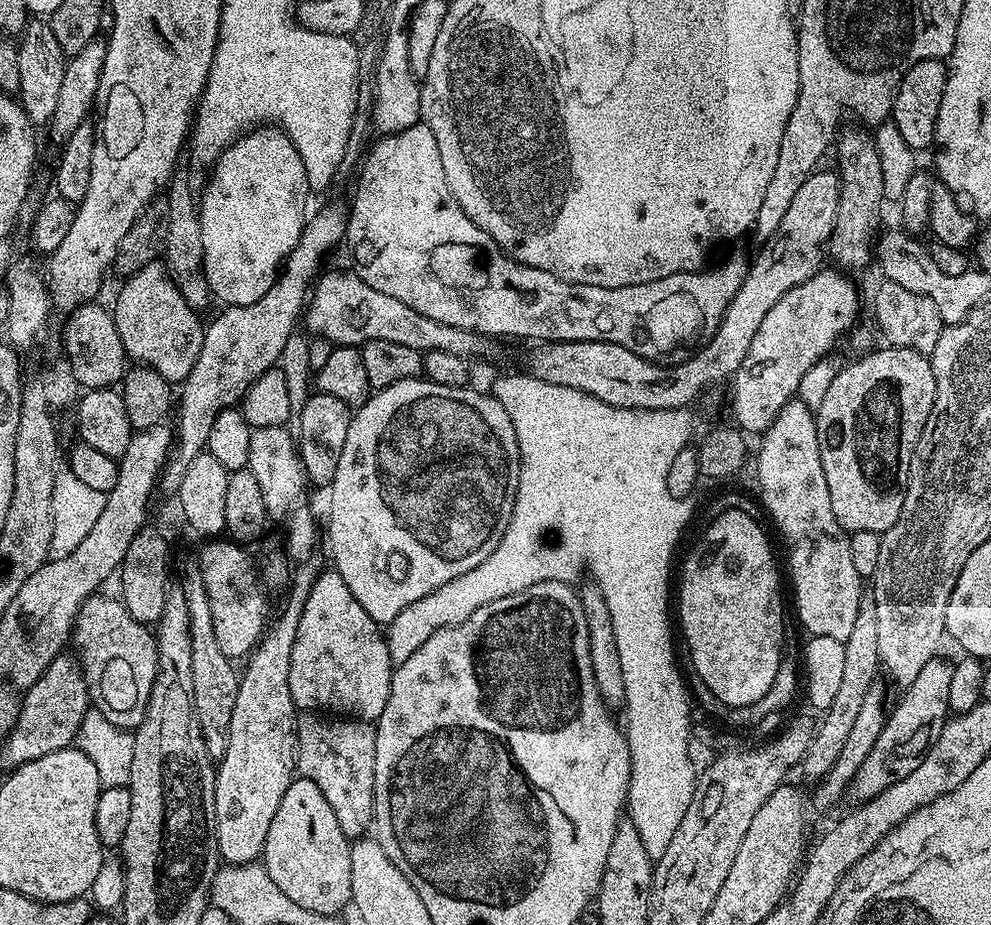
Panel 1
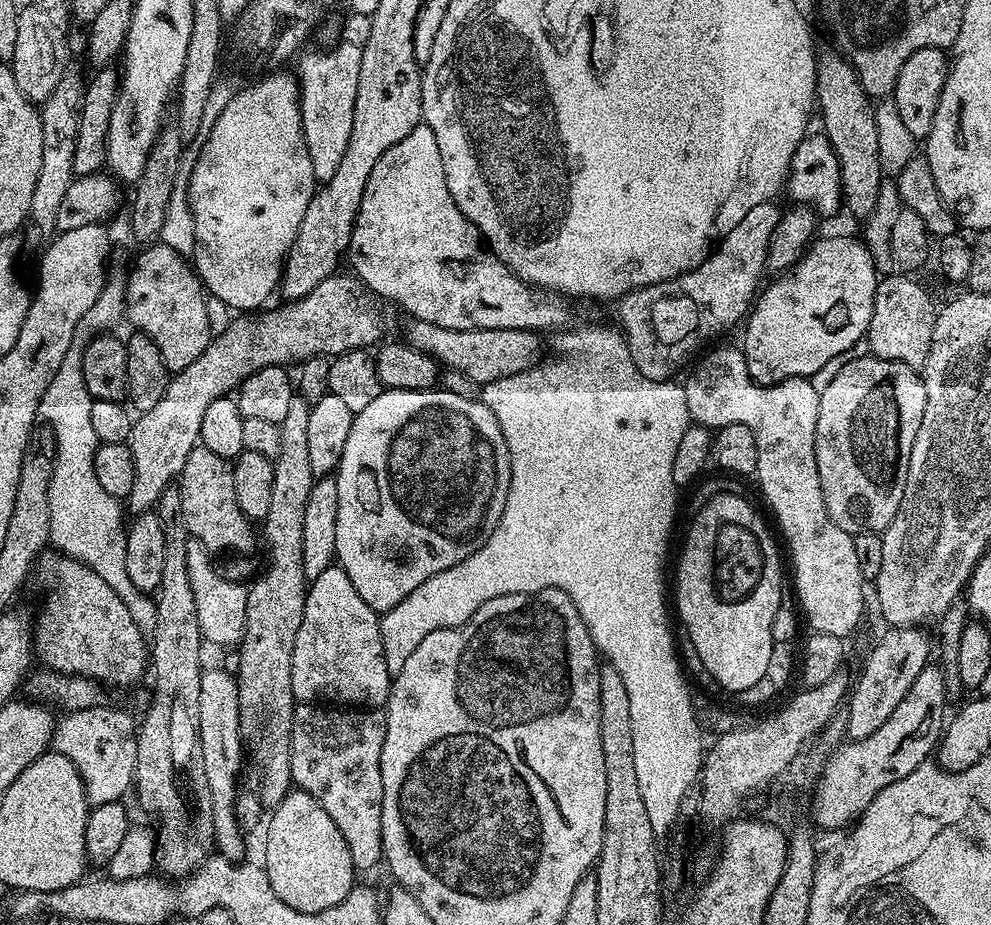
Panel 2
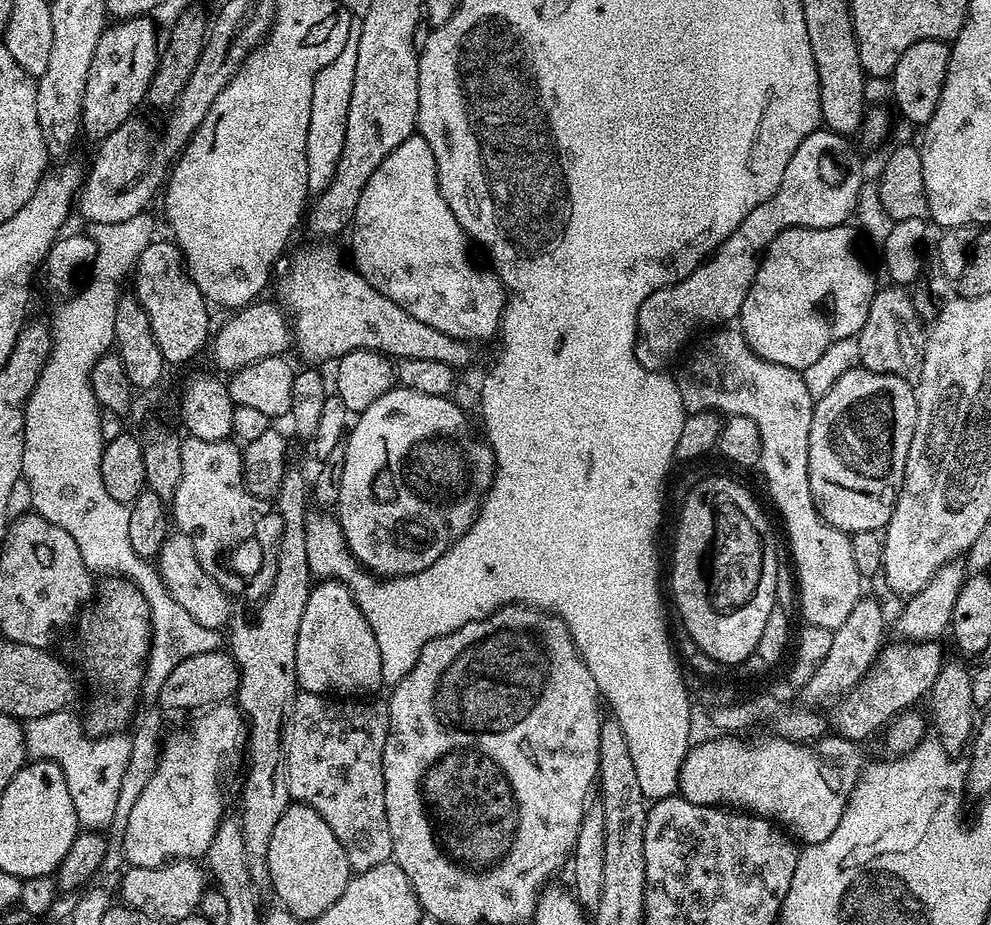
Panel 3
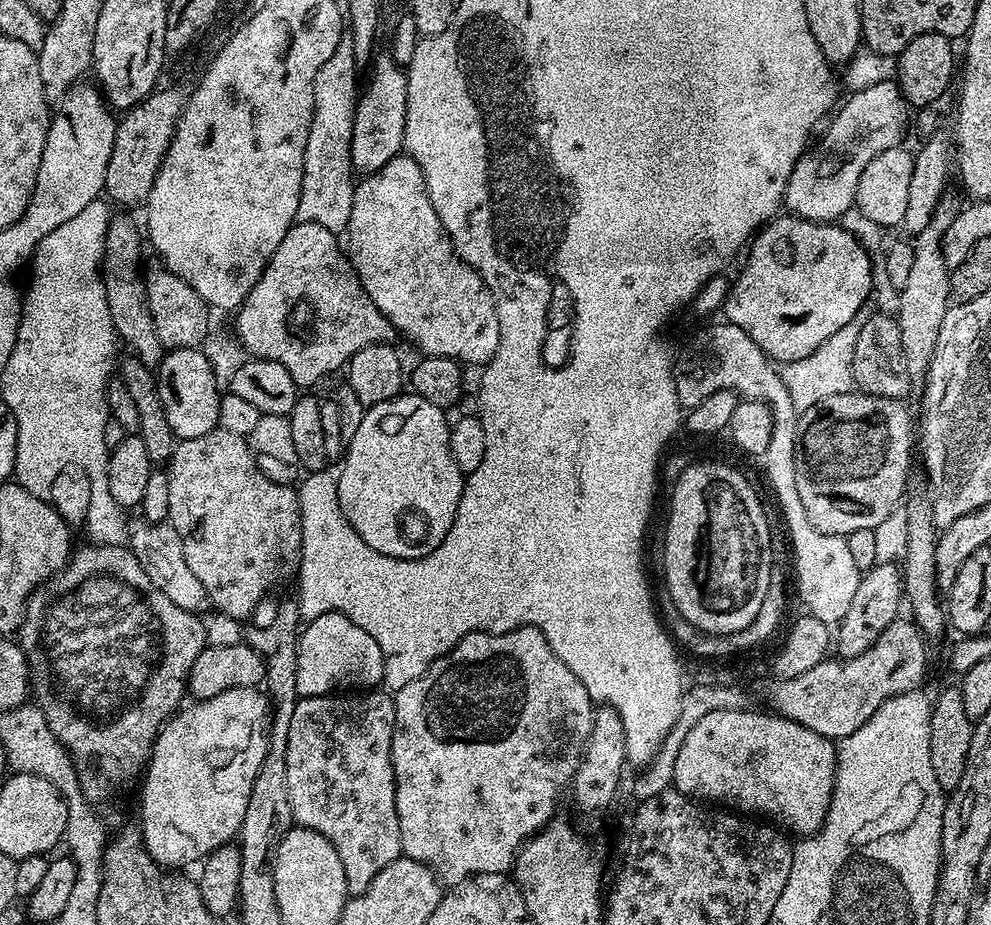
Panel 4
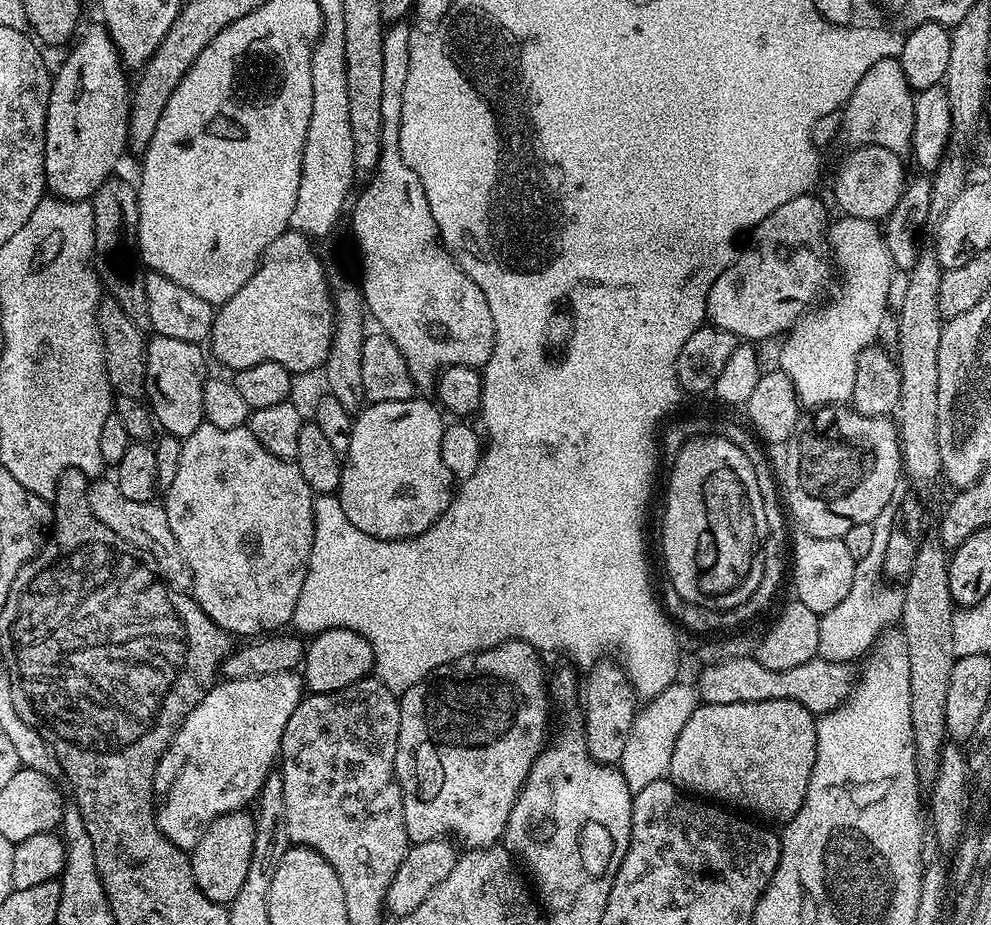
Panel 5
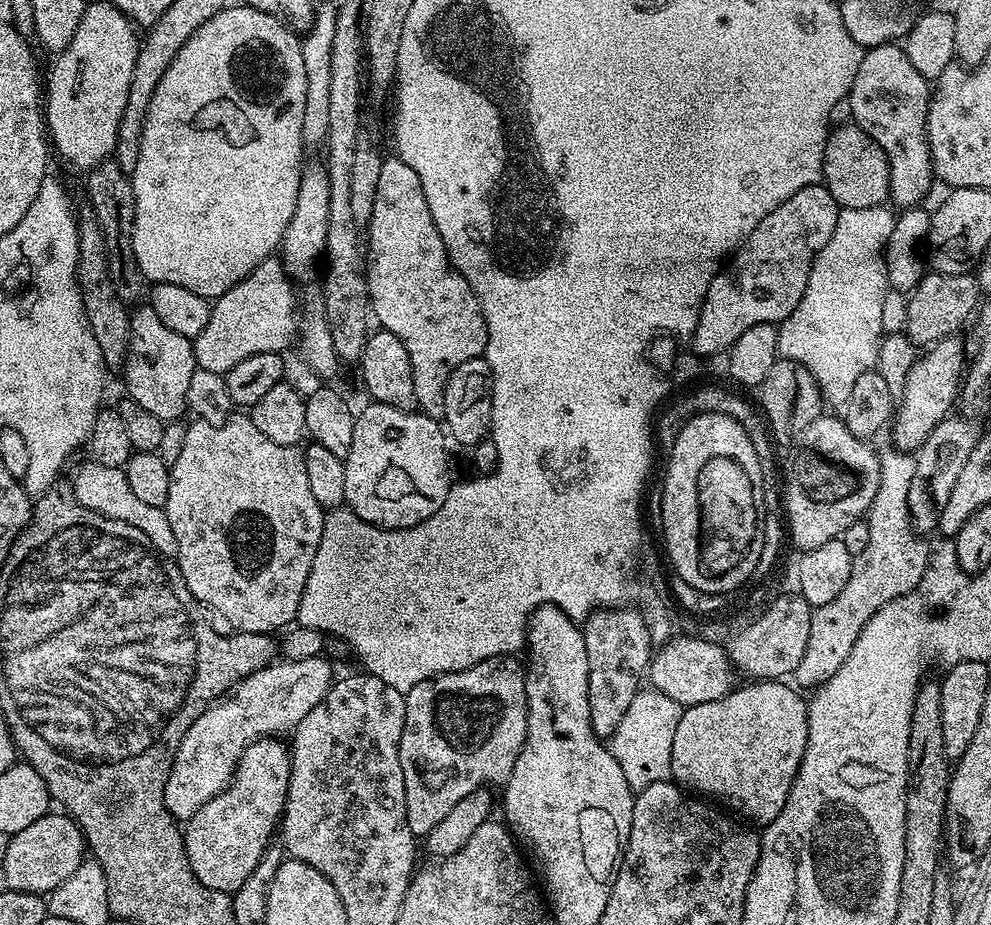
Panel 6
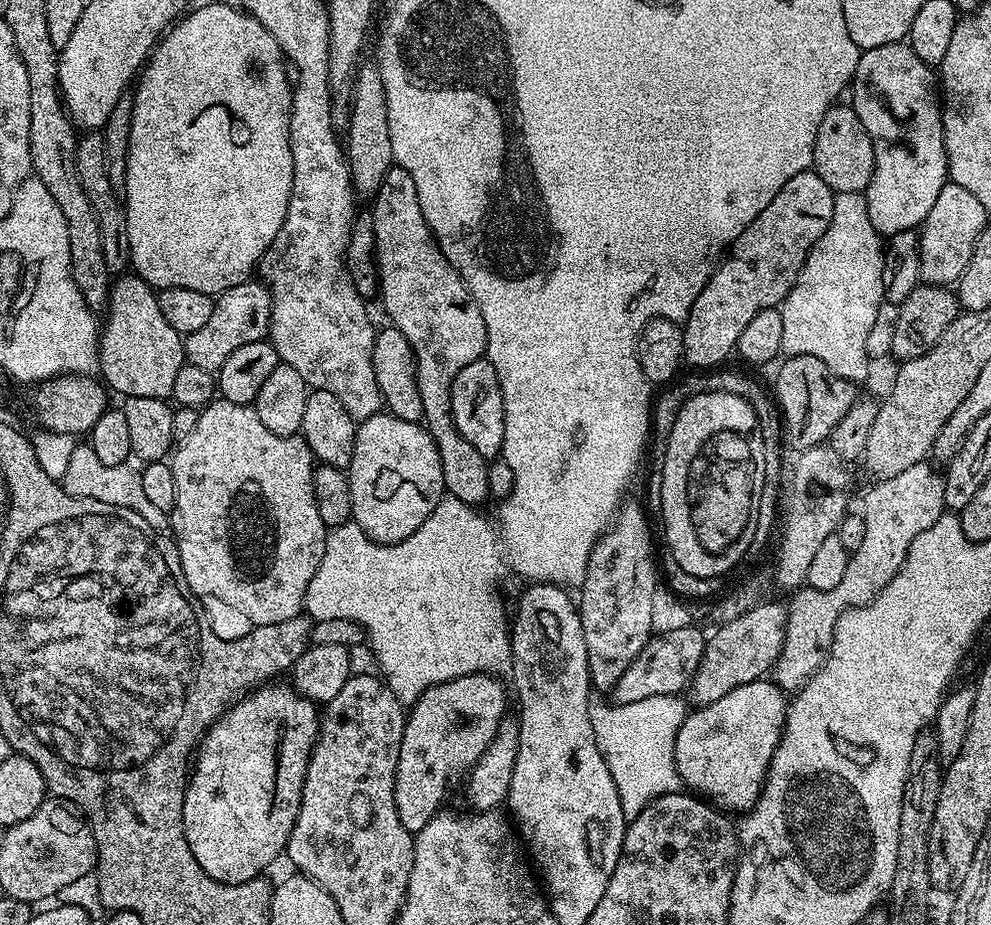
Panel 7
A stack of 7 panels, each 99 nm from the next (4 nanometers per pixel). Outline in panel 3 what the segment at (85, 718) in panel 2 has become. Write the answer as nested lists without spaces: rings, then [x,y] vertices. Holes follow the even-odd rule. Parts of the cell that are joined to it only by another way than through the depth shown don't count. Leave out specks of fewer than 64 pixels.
[[[72,710],[42,714],[42,718],[34,718],[24,724],[24,745],[32,760],[49,760],[54,762],[66,774],[66,786],[70,790],[70,798],[74,798],[74,814],[78,814],[78,822],[84,830],[104,830],[117,808],[118,790],[121,789],[122,774],[130,761],[132,741],[124,732],[114,732],[106,736],[89,734],[85,725]]]

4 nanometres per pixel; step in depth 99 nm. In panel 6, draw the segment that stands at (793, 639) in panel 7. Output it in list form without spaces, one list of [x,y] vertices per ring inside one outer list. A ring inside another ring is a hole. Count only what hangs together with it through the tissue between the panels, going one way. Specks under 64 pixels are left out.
[[[896,450],[893,453],[888,458],[884,456],[880,459],[880,485],[866,513],[870,538],[862,554],[853,559],[846,587],[842,589],[842,594],[838,594],[838,598],[834,598],[834,602],[826,602],[826,606],[813,611],[806,652],[802,654],[802,662],[798,662],[794,673],[795,683],[801,689],[815,690],[834,678],[834,674],[838,674],[838,666],[850,658],[850,650],[858,640],[862,626],[866,626],[866,622],[870,622],[870,618],[874,618],[874,614],[878,614],[886,602],[913,592],[928,569],[930,548],[913,531],[908,509],[915,462],[905,451]]]

